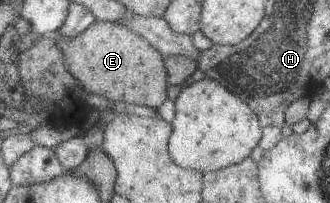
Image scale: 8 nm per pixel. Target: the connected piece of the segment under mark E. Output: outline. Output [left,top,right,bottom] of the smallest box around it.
[56,20,168,110]

